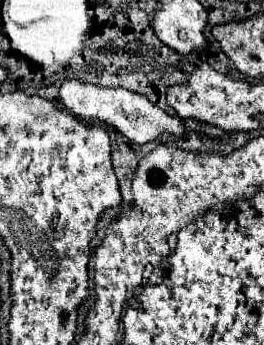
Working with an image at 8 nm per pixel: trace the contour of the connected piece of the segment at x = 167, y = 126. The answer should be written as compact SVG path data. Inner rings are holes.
M65 79L59 91L61 101L65 103L67 111L83 117L83 119L99 119L111 127L115 127L119 133L123 133L133 143L149 143L159 139L161 133L175 133L183 135L185 127L177 115L167 115L159 107L155 107L149 99L145 99L143 93L135 93L123 87L101 87L93 83L81 83L77 79Z

